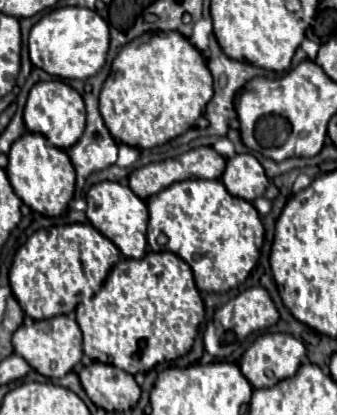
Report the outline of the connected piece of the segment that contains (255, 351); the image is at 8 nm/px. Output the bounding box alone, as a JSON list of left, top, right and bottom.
[238,332,306,388]

